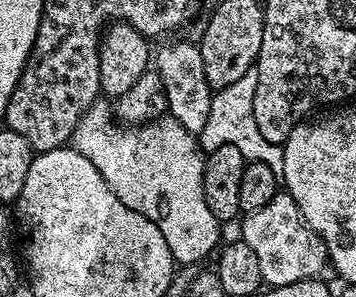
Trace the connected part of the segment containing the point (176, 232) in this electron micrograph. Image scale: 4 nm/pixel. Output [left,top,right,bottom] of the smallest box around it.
[72,101,220,265]

